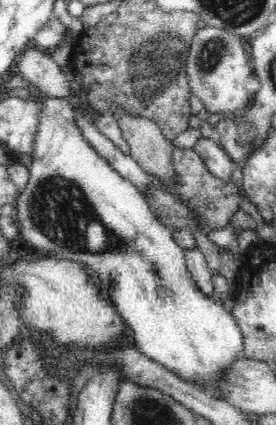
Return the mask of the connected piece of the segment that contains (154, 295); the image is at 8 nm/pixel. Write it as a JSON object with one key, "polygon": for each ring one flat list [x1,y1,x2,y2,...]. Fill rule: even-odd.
{"polygon":[[47,97,43,98,43,110,41,114,36,115,36,133,33,135,32,140,32,153,33,162,29,166,29,180,25,186,23,192,20,192,19,198,17,198,17,222,21,226,21,236,35,248,39,248,40,252,55,253,59,258,71,258,75,262,81,262,81,264,87,264,91,266,101,280,101,286,105,290,109,290,109,296,113,300,115,308,121,312,121,316,127,321,129,328,132,330,132,336,135,337,135,346,139,349,147,358,153,359,155,362,163,365,167,370,175,373,177,377,182,378,183,381,191,383,192,379,210,379,212,375,219,374,223,367,226,367,228,363,231,363,233,359,243,354,243,335,236,325,235,319,232,317,230,310,224,304,218,304,209,295,203,294,190,275,189,269,185,268,186,262,183,256,184,250,177,245,177,242,173,239,174,229,170,226,163,225,156,218,153,211,150,209,148,199,144,194,134,185,134,183,127,181,122,175,118,173,103,159,102,155,95,150,94,146,91,146,81,127,78,125,74,116,77,113,77,108,73,108,71,104,72,100,63,102,61,98]]}

